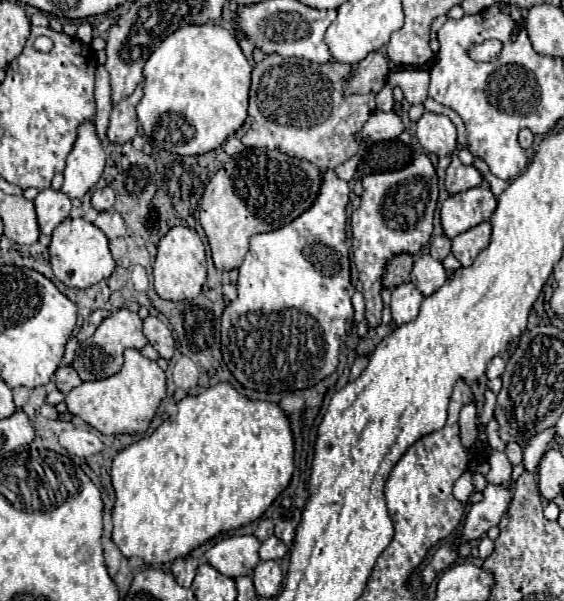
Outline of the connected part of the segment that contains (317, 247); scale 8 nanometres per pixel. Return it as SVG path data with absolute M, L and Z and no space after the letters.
M331 168L323 170L321 172L321 190L317 194L317 202L313 202L313 206L309 210L305 210L301 216L297 216L289 226L283 226L279 230L273 230L273 232L265 232L265 234L255 234L251 238L249 252L247 252L243 264L239 266L237 298L227 304L227 308L223 312L223 318L221 318L221 352L223 352L223 360L229 366L229 370L233 372L233 376L245 388L253 388L257 392L267 392L267 394L303 390L303 388L309 388L309 386L321 382L323 378L333 374L333 370L337 368L337 364L339 364L339 346L355 326L355 322L353 322L353 312L355 310L353 310L353 304L351 304L351 296L355 294L355 288L351 286L351 280L349 280L349 246L347 246L347 212L345 212L347 204L349 204L349 194L351 194L351 188L349 188L349 184L345 180L339 180L337 174Z

